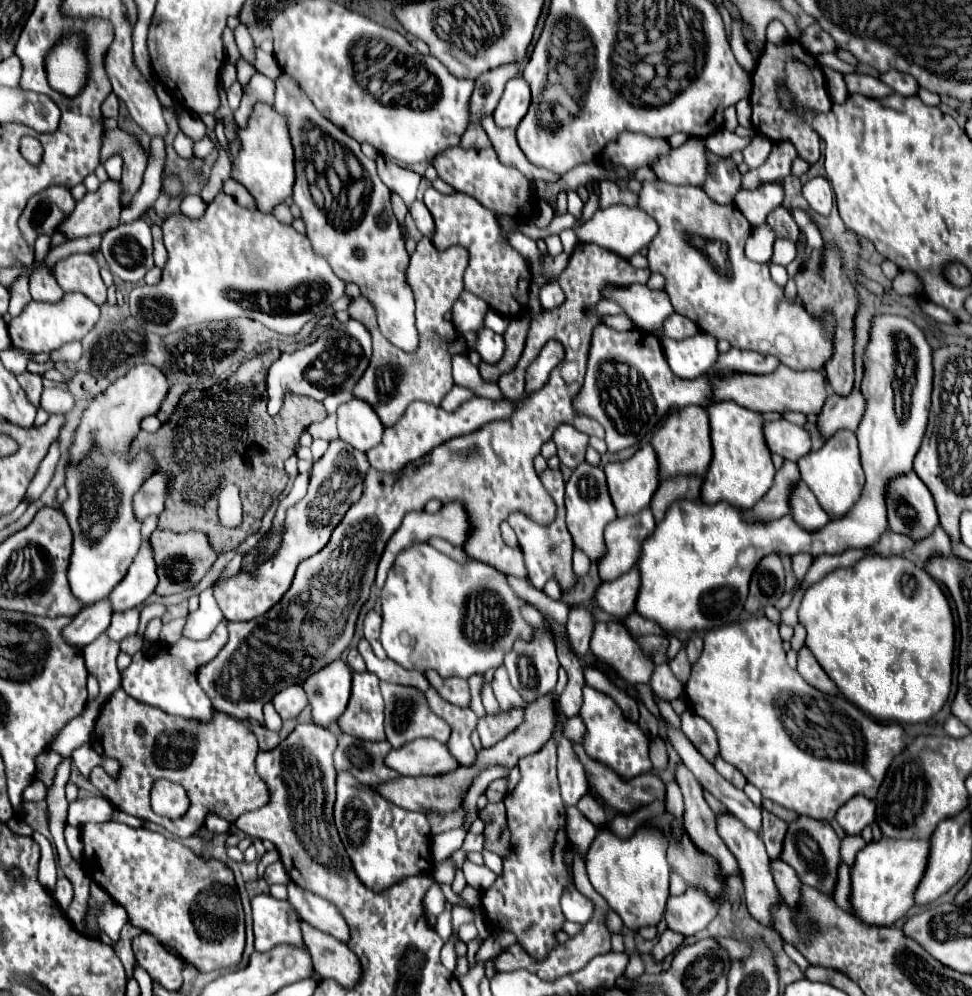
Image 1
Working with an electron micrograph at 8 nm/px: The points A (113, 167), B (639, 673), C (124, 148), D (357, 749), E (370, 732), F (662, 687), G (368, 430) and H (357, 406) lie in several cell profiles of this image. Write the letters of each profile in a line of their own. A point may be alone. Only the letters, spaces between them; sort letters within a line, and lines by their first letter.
A
B
C
D
E
F
G H

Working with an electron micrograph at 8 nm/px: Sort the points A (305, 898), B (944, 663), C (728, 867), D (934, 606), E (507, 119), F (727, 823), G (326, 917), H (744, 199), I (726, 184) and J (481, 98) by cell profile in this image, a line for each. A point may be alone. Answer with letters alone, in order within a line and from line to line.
A G
B D
C
E
F
H
I
J

